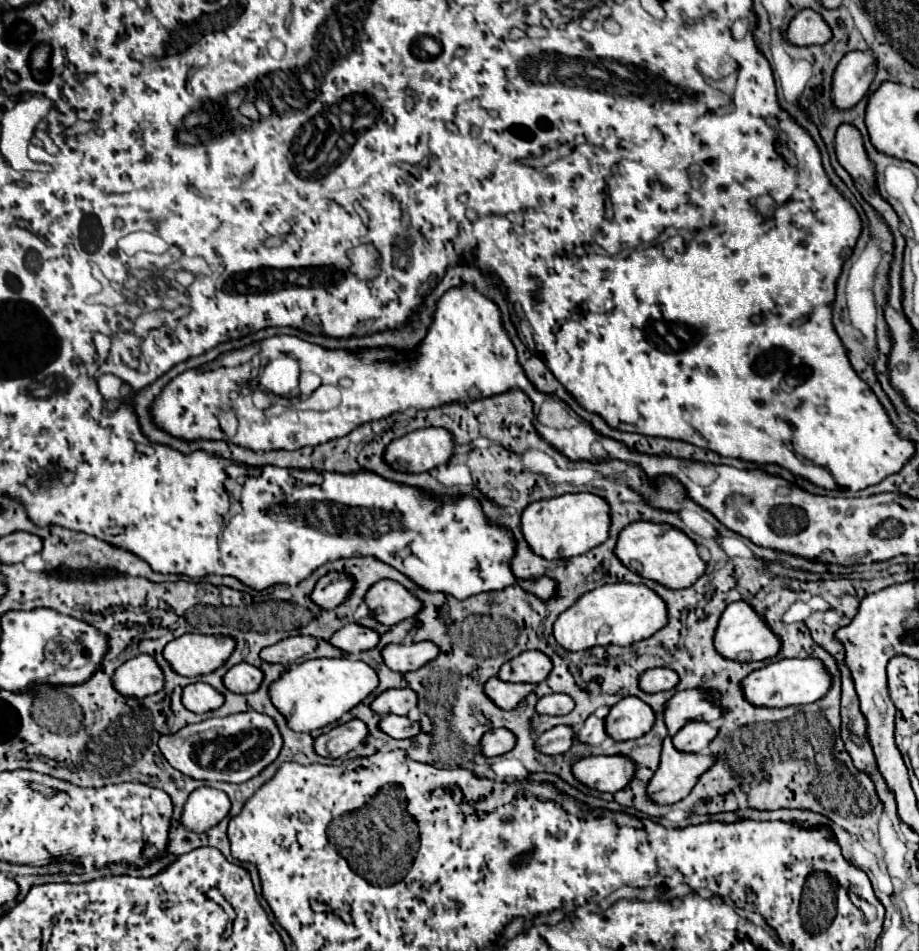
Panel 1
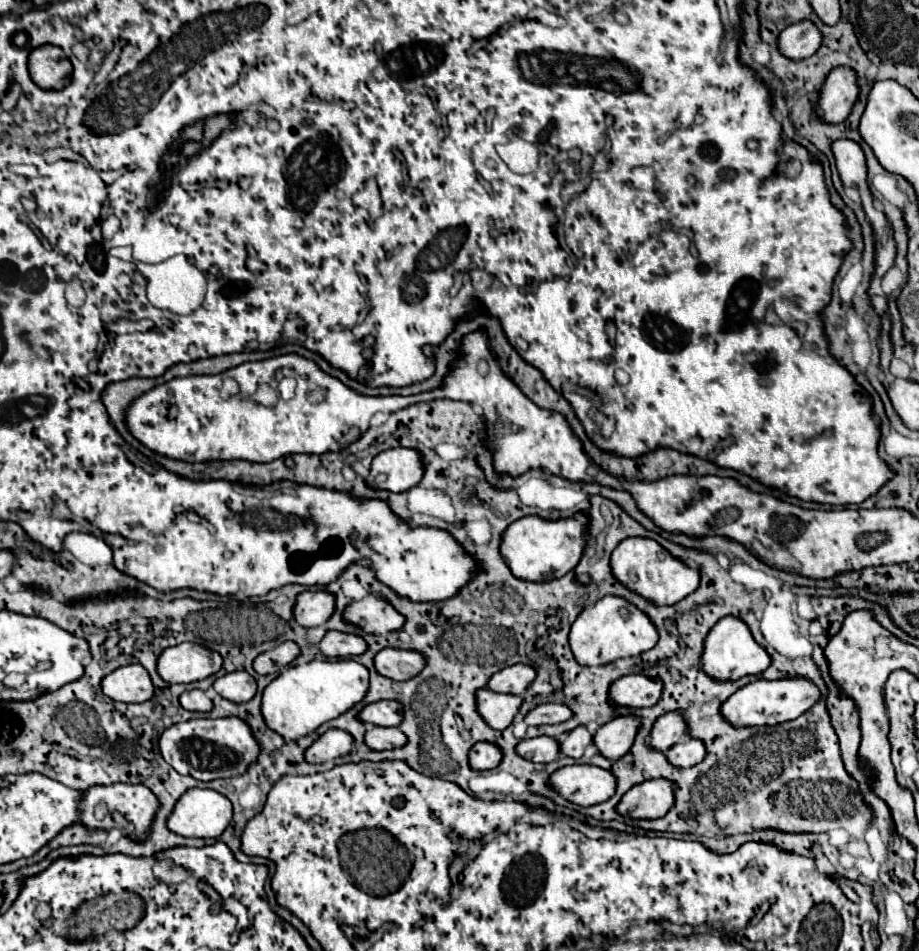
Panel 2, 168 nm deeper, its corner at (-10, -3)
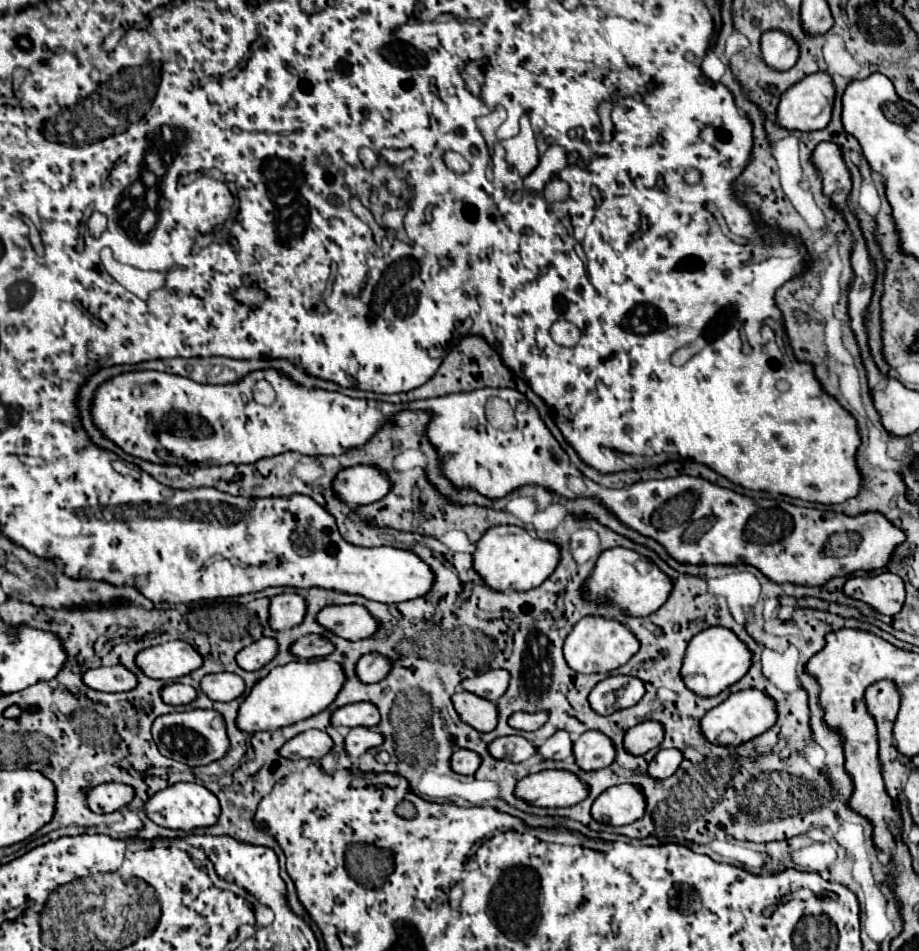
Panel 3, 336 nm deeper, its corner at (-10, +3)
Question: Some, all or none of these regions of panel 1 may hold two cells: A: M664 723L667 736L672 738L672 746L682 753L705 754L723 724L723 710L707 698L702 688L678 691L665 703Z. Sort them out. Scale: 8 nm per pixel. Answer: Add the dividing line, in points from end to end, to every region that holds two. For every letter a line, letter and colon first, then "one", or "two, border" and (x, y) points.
A: two, border (717, 727), (709, 722), (689, 720), (670, 737)

